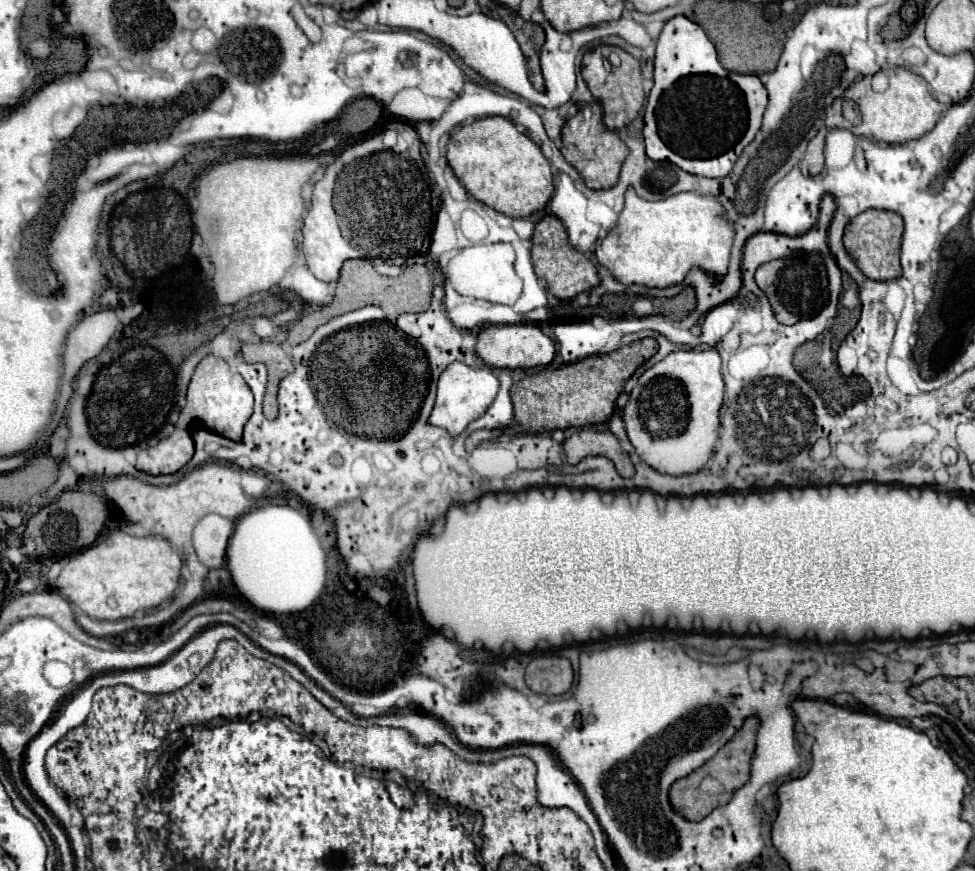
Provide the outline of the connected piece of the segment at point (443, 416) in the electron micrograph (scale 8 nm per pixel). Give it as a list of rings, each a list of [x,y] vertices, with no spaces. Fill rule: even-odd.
[[[454,361],[440,375],[436,405],[434,405],[428,421],[436,427],[446,429],[452,437],[458,437],[470,421],[474,421],[476,417],[482,417],[486,413],[486,409],[494,401],[498,389],[500,389],[500,383],[490,369],[476,369],[476,367],[468,367],[462,361]]]

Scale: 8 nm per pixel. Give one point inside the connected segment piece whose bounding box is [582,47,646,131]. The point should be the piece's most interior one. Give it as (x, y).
(620, 92)

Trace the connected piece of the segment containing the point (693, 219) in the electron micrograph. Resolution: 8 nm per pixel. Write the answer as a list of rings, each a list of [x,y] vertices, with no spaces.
[[[632,187],[626,191],[626,205],[618,217],[614,229],[602,239],[602,259],[600,263],[624,285],[646,285],[646,287],[670,287],[678,285],[686,279],[692,267],[700,267],[708,271],[716,279],[726,275],[730,247],[734,241],[734,225],[726,219],[726,209],[716,201],[712,195],[698,195],[698,193],[678,193],[660,201],[646,201],[636,195]]]

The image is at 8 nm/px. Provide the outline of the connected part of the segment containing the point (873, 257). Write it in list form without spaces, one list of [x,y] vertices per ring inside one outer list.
[[[868,209],[846,225],[844,247],[846,247],[848,255],[856,261],[858,269],[868,279],[890,281],[890,279],[898,279],[902,275],[902,267],[900,267],[902,233],[904,233],[904,223],[898,213],[884,211],[884,209]]]

